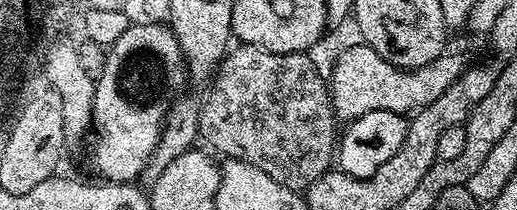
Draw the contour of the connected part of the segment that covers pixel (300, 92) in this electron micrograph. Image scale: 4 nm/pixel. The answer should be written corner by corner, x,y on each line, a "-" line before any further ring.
238,44
228,50
219,63
211,81
213,85
200,106
200,140
205,141
208,148
213,147
223,153
226,158
245,161
263,173
268,173
273,181
285,185
291,191
307,190
313,181
330,170
337,147
337,120
333,99
326,78
321,78
311,57
306,52
269,53
247,44

